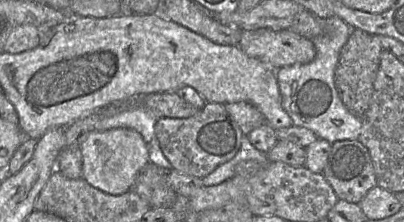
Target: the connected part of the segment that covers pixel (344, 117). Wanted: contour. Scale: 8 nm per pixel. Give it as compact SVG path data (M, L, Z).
M337 16L324 19L324 30L311 39L316 55L306 64L294 64L277 69L277 81L282 106L293 121L293 125L313 131L319 139L331 144L341 140L359 138L362 118L353 115L341 101L334 83L334 72L341 48L347 42L352 27Z

